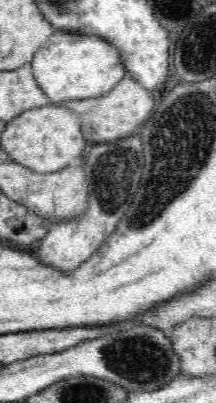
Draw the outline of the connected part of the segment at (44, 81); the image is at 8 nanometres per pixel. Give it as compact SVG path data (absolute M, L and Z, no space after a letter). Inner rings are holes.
M55 31L31 61L36 84L50 104L80 101L106 95L120 83L125 67L118 50L97 35Z

